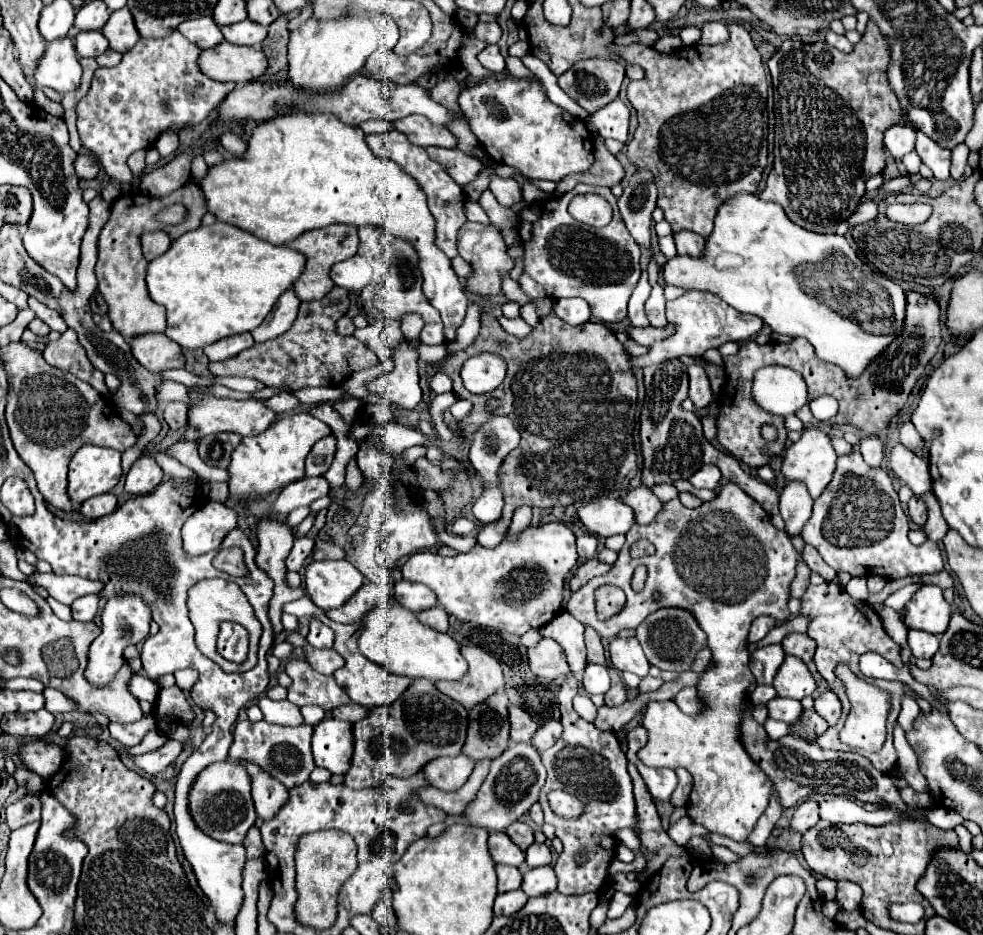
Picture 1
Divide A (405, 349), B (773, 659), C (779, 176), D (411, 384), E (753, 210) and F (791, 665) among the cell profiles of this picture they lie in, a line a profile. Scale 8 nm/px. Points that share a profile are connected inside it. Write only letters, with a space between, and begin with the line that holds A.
A D
B
C
E
F

